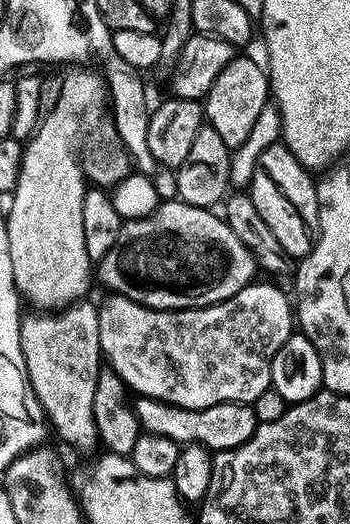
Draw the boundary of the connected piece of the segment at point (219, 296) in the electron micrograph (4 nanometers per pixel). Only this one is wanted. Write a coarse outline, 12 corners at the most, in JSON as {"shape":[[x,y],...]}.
{"shape":[[176,197],[122,222],[96,264],[153,311],[227,301],[257,259]]}

